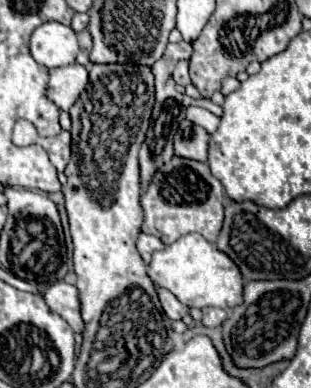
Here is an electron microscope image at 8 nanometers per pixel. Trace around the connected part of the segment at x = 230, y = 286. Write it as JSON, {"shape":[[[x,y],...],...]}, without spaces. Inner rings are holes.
{"shape":[[[186,234],[164,250],[154,252],[148,264],[148,276],[156,288],[166,288],[186,306],[214,306],[226,310],[242,304],[242,274],[238,266],[200,234]]]}

